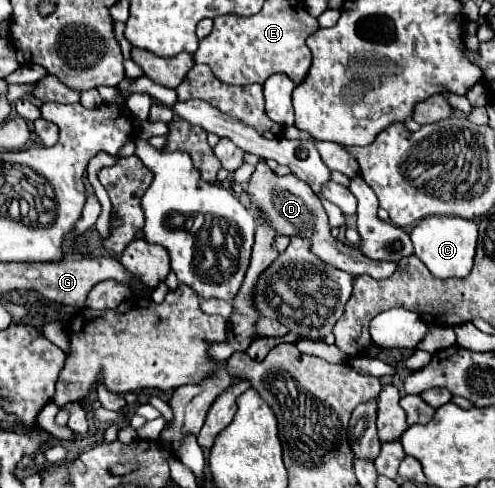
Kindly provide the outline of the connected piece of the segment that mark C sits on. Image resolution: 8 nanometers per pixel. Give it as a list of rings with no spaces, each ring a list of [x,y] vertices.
[[[428,216],[420,220],[412,230],[414,254],[426,264],[426,268],[436,278],[464,278],[472,270],[478,228],[476,222],[464,218],[450,218],[450,216]]]

